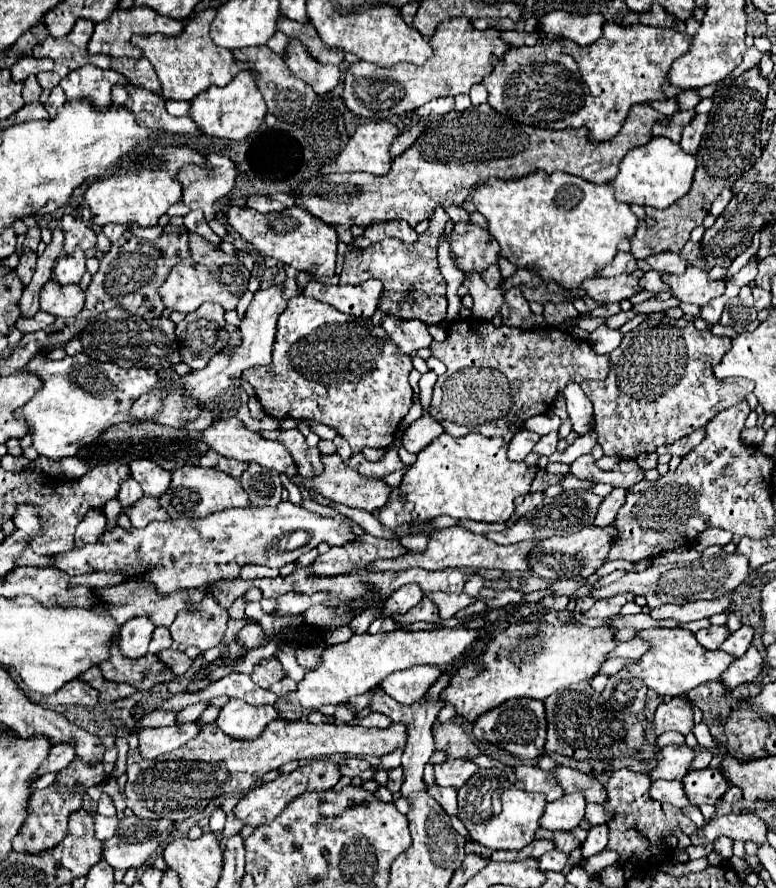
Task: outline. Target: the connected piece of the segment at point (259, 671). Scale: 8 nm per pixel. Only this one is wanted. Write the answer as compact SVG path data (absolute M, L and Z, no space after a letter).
M271 657L271 659L265 659L259 665L255 665L255 669L251 673L251 679L255 681L255 685L259 685L263 689L269 689L273 683L283 679L283 675L285 675L285 671L283 671L279 659Z

